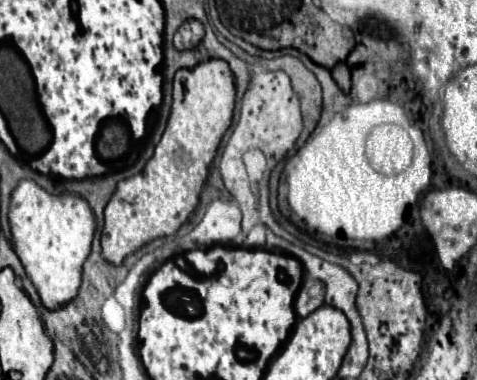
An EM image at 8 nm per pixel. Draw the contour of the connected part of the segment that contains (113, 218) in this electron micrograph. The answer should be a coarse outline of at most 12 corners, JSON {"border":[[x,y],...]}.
{"border":[[225,61],[175,73],[139,185],[119,181],[101,253],[119,265],[199,203],[231,123]]}

